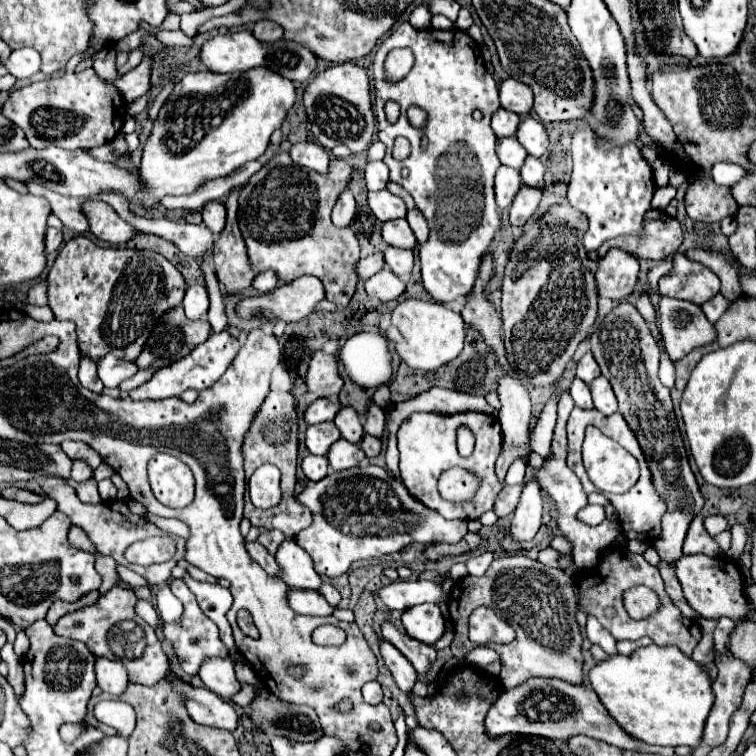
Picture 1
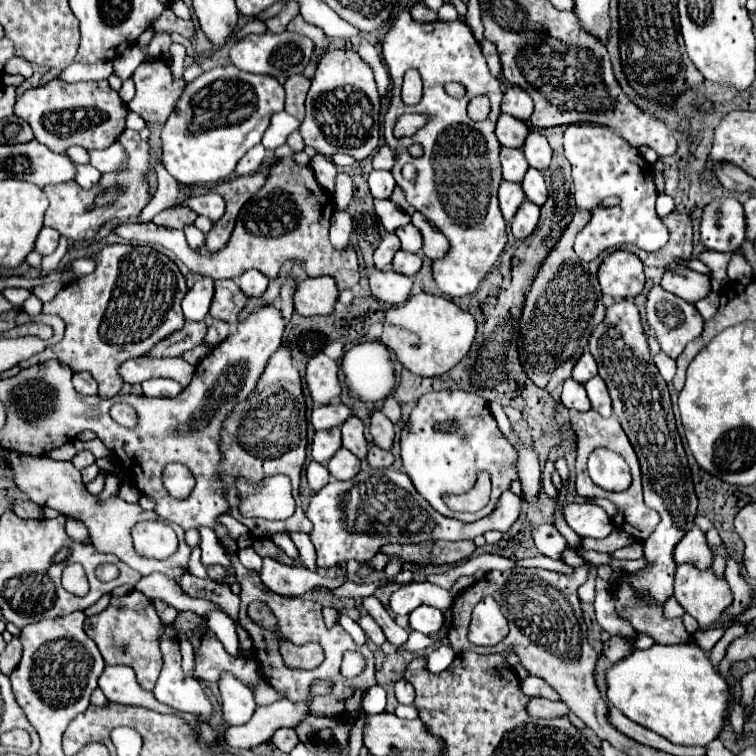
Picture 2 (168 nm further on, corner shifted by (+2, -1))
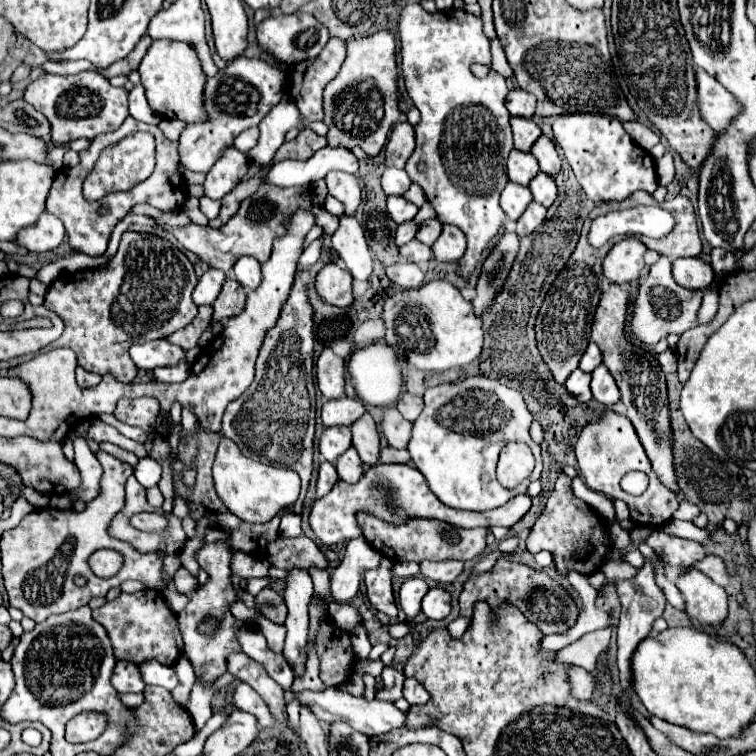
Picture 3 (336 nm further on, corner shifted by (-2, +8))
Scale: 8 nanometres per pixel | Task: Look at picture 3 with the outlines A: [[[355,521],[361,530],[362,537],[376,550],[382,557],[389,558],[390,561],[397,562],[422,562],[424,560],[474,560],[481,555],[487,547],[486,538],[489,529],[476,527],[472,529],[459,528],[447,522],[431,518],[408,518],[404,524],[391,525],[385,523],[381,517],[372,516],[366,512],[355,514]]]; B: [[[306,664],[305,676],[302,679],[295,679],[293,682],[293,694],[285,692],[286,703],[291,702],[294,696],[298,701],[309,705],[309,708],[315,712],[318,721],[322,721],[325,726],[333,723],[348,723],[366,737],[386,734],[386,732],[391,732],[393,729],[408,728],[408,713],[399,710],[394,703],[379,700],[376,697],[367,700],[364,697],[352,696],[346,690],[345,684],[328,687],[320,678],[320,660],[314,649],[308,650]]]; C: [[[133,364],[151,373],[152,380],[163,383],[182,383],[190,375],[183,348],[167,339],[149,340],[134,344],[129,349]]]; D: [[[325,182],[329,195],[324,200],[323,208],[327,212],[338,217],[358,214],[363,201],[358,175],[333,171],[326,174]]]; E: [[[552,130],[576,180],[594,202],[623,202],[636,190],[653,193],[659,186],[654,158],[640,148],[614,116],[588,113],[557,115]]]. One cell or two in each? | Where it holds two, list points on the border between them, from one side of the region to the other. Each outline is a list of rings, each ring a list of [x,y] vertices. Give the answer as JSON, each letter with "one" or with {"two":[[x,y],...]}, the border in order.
{"A":"one","B":{"two":[[328,688],[319,691],[304,689],[293,694]]},"C":{"two":[[184,361],[173,365],[158,366],[151,373]]},"D":{"two":[[329,195],[332,195],[342,204],[344,214]]},"E":"one"}

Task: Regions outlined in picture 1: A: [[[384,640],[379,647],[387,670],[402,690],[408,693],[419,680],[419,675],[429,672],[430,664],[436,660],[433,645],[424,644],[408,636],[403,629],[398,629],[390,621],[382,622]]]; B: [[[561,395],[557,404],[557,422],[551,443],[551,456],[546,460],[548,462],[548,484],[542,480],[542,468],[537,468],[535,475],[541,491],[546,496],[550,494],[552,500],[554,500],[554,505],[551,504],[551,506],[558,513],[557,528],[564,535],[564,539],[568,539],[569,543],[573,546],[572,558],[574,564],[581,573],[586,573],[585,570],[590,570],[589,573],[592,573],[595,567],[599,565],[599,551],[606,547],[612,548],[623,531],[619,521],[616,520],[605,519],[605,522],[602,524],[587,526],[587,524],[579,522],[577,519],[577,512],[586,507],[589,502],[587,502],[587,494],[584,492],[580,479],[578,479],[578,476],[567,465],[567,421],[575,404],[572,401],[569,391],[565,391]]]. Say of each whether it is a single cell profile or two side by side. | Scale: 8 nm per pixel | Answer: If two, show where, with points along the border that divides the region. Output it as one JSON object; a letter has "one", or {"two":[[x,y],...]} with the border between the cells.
{"A":{"two":[[384,640],[391,643],[404,656],[418,675]]},"B":"one"}

